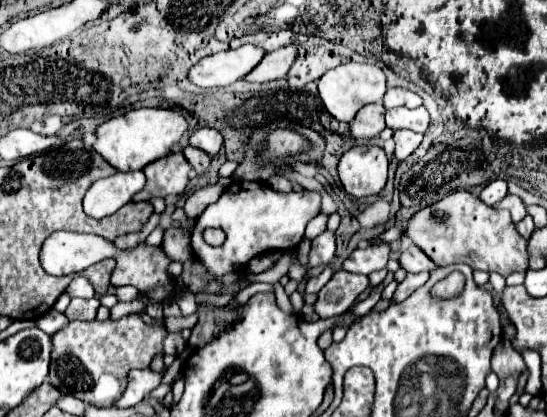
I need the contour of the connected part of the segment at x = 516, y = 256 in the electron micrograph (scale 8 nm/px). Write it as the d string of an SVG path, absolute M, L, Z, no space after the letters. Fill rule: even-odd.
M458 190L440 202L416 212L406 222L406 236L416 246L420 246L436 266L464 262L472 270L492 270L504 278L512 272L528 268L526 240L518 234L510 212L486 206L480 198L474 198L466 190Z

